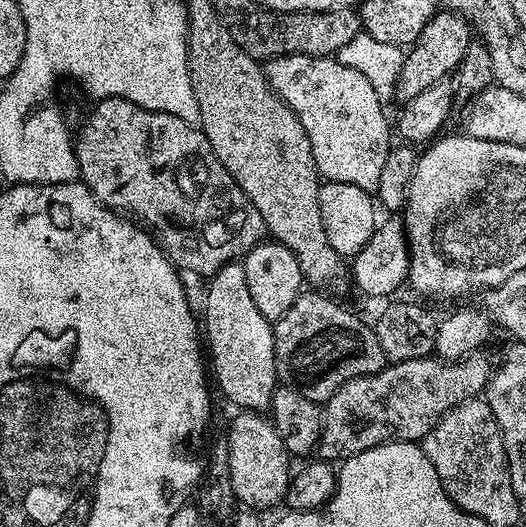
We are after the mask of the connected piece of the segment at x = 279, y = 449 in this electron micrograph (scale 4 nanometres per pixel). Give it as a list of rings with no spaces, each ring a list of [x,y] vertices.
[[[240,411],[235,415],[237,417],[228,425],[226,440],[230,455],[230,479],[234,483],[236,500],[252,511],[272,509],[276,504],[279,506],[288,490],[290,454],[271,420],[263,412]]]

